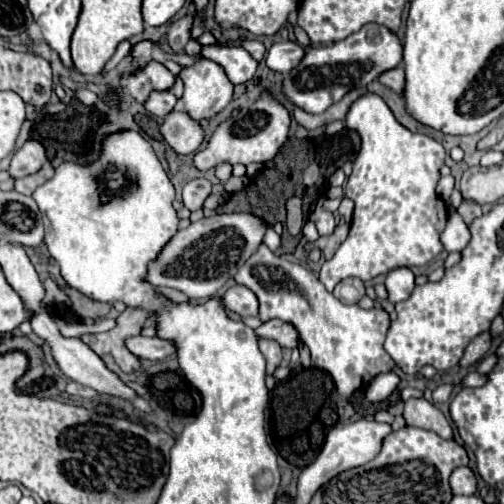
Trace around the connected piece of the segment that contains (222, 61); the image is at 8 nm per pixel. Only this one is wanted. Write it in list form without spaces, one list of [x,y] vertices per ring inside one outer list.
[[[207,44],[201,46],[201,56],[217,62],[233,84],[243,84],[255,76],[257,60],[241,46]]]

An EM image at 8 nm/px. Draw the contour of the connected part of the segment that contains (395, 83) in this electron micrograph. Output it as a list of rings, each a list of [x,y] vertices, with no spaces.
[[[399,64],[397,68],[391,68],[391,70],[385,70],[381,76],[379,76],[379,82],[393,88],[395,92],[403,92],[403,84],[405,84],[405,74],[403,74],[403,64]]]

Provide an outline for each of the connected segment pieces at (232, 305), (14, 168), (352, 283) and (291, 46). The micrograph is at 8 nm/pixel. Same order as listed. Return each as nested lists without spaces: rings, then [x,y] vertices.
[[[241,284],[231,286],[225,294],[223,294],[223,304],[227,310],[239,314],[239,316],[257,316],[259,314],[259,300],[257,296]]]
[[[27,140],[11,158],[9,174],[13,178],[23,178],[29,174],[35,174],[41,170],[41,166],[47,162],[45,148],[37,140]]]
[[[347,278],[347,280],[343,280],[343,282],[333,290],[333,294],[335,294],[341,302],[351,302],[351,304],[355,304],[355,302],[359,302],[359,300],[365,296],[365,286],[363,286],[363,282],[361,282],[359,278]]]
[[[279,42],[269,48],[265,62],[271,70],[287,74],[291,68],[295,68],[301,62],[303,54],[305,52],[297,42]]]

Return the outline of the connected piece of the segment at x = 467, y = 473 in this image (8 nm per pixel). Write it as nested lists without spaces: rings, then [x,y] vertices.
[[[467,466],[455,468],[449,478],[449,484],[451,484],[453,494],[475,494],[475,490],[477,490],[475,474]]]

